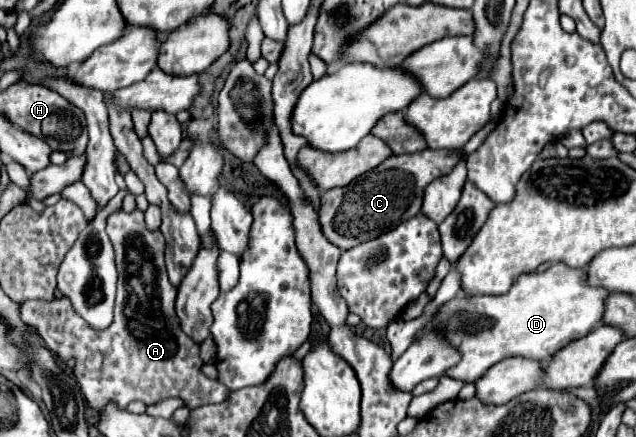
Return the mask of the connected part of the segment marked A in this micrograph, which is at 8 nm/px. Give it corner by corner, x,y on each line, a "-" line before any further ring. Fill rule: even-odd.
117,209
107,217
107,235
115,247
119,271
111,329
101,333
93,331
65,297
53,301
27,301
21,305
21,319
37,329
49,351
63,357
75,357
77,363
73,373
85,399
95,409
105,407
109,401
127,407
127,403
137,399
145,405
153,405
167,397
183,399
189,409
223,403
229,397
229,389
201,371
203,359
199,357
199,345
179,327
173,309
177,287
173,287
167,277
163,233
159,229
151,231
143,221
143,213
137,209
131,213

